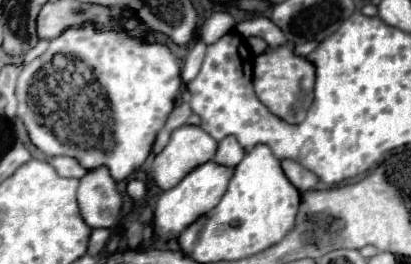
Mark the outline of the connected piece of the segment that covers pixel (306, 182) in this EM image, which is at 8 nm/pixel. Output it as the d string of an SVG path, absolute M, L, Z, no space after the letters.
M281 161L281 167L283 167L283 173L287 175L287 179L289 179L301 193L313 189L313 187L317 185L317 181L319 181L319 179L315 177L315 173L311 173L309 169L301 167L301 165L295 163L295 161Z

